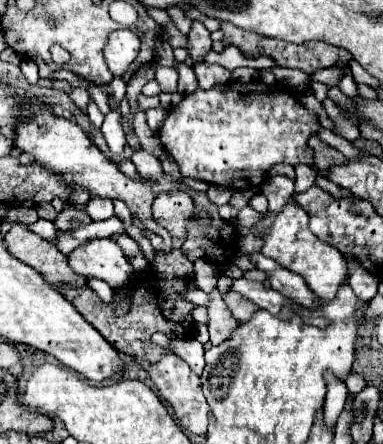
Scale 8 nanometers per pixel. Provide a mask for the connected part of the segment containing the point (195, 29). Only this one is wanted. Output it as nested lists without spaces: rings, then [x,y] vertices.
[[[192,20],[192,28],[190,28],[188,38],[190,38],[188,54],[194,58],[194,62],[202,62],[202,56],[212,48],[210,32],[206,30],[206,26],[200,20]]]

